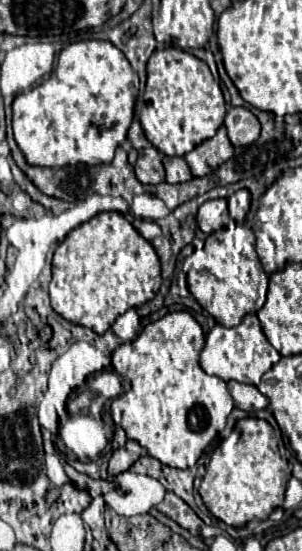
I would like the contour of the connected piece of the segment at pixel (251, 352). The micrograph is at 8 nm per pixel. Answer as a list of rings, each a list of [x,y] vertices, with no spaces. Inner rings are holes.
[[[255,313],[247,315],[237,327],[215,325],[209,331],[207,343],[201,351],[201,367],[205,373],[221,377],[223,381],[235,379],[239,383],[249,383],[249,385],[257,385],[261,381],[263,373],[267,373],[279,359],[281,359],[281,355],[277,353],[275,347],[271,347],[271,343],[263,335],[261,323]]]

